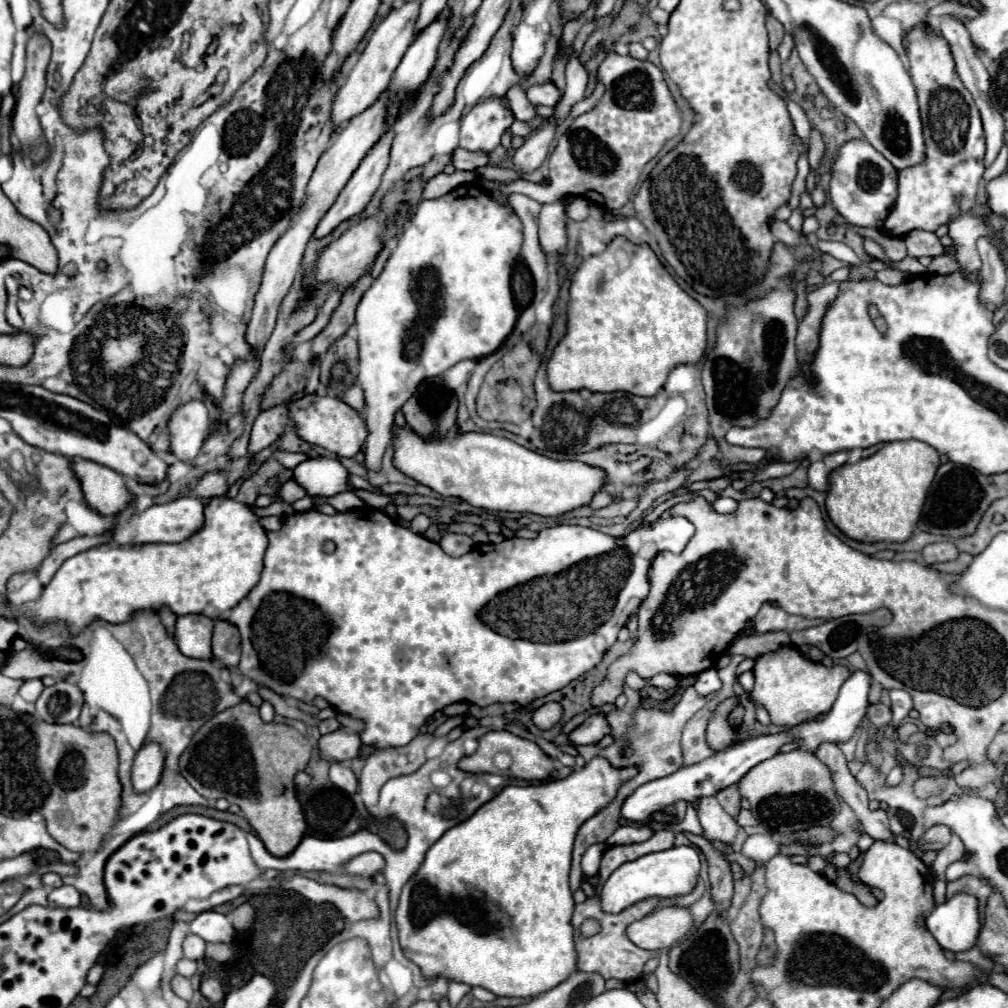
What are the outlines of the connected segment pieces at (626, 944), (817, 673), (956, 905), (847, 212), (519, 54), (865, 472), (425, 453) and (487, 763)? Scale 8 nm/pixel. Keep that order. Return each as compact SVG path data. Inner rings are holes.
M595 894L593 900L585 900L583 904L577 904L575 906L575 914L573 914L573 928L575 928L575 944L577 944L577 950L579 950L579 958L577 958L577 968L581 972L597 972L601 974L605 980L607 978L617 978L621 982L637 982L639 978L643 978L643 968L645 968L645 962L655 954L651 950L643 950L643 948L637 948L637 944L633 944L627 936L627 926L635 920L641 920L643 916L647 916L649 912L653 912L659 904L659 898L647 898L647 900L641 900L629 908L625 908L625 912L619 912L619 914L609 914L605 910L601 910L601 898L599 894ZM587 918L593 918L601 924L601 932L597 932L595 936L589 936L589 938L583 938L581 936L581 924L587 920Z
M783 646L781 650L773 654L763 654L755 660L755 688L751 690L751 698L755 700L755 704L763 706L769 712L773 724L793 728L829 712L833 700L837 700L841 684L849 678L849 674L851 672L843 666L825 668L823 664L807 660L797 646Z
M957 894L945 904L939 904L927 918L927 928L943 950L953 954L969 950L979 934L977 898Z
M851 140L839 150L829 192L833 206L849 224L881 230L897 200L897 170L867 140Z
M523 22L517 24L515 38L513 38L513 52L511 52L511 62L517 74L531 74L537 66L539 60L545 54L545 42L547 34L539 26L525 26Z
M919 440L889 442L877 454L857 464L845 464L831 474L825 502L829 518L847 538L857 542L905 542L915 532L921 518L921 504L925 504L937 468L939 452L929 444Z
M393 426L393 464L405 476L415 482L433 488L441 496L455 496L471 506L483 510L499 510L499 512L531 512L539 516L559 516L573 508L589 504L591 496L603 486L605 472L601 468L591 468L583 462L569 460L551 460L537 452L531 452L507 438L493 436L487 432L457 432L455 436L439 436L433 434L431 440L425 440L409 426Z
M487 732L479 738L479 748L475 754L465 756L459 762L459 768L471 774L489 773L504 776L513 776L529 782L543 782L553 772L553 758L549 758L535 742L519 738L511 732Z

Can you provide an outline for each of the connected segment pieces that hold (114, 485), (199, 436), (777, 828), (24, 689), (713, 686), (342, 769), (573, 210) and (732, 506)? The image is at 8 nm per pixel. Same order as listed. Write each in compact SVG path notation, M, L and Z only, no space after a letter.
M83 458L71 460L69 466L79 480L87 506L97 514L117 516L131 506L133 494L125 484L125 476L113 472L113 468Z
M191 400L185 406L177 408L169 420L171 452L183 462L193 462L205 442L207 426L209 414L203 402Z
M793 750L789 754L775 754L769 760L763 760L761 764L753 766L739 782L739 792L743 798L751 802L753 816L769 830L769 832L801 832L811 826L829 826L833 816L839 814L839 796L833 788L833 776L821 760L813 752L805 750Z
M25 680L23 686L19 688L19 696L21 696L23 700L27 700L27 702L35 702L35 700L39 698L39 694L41 694L43 688L45 688L45 686L43 686L41 680Z
M709 668L709 670L701 672L701 674L697 676L697 682L695 682L693 686L695 686L695 690L697 690L701 696L721 690L721 680L719 680L719 676L717 676L717 670L715 670L715 668Z
M331 764L329 768L329 780L339 788L343 790L345 794L355 794L357 790L357 778L355 774L347 768L347 766L341 766L341 764Z
M577 196L577 198L567 206L567 216L569 216L571 220L577 220L577 222L585 220L585 218L589 216L589 202L587 202L585 198Z
M717 498L715 500L715 510L719 514L733 514L737 510L737 502L733 498Z

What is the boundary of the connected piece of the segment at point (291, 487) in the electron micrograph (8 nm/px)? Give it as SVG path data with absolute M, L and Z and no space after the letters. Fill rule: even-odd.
M289 480L289 482L283 484L283 502L293 504L295 500L299 500L303 496L307 496L307 494L305 494L305 490L295 480Z

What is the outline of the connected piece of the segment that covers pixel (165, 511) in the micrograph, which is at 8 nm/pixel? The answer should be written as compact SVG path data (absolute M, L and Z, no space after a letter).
M181 496L167 504L153 504L143 512L137 512L129 518L117 520L111 530L111 544L147 544L147 542L183 542L203 524L203 504L199 498Z

